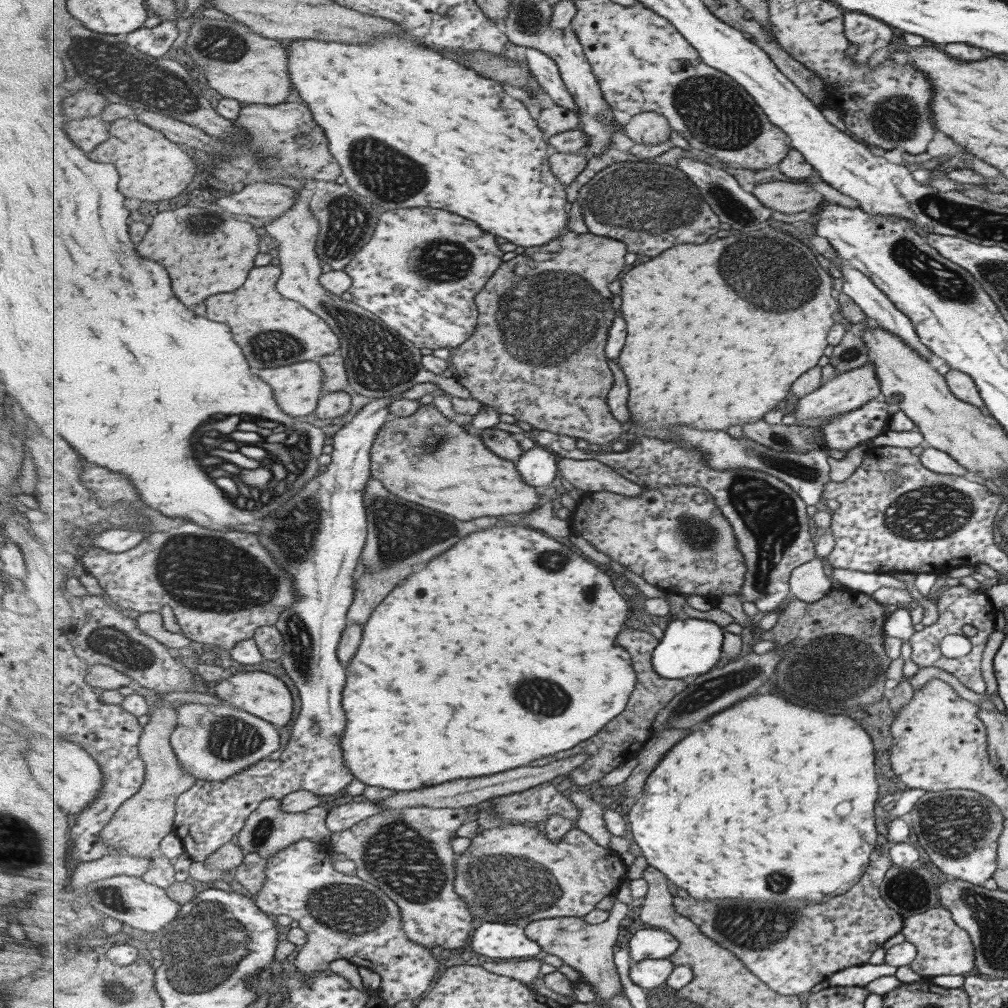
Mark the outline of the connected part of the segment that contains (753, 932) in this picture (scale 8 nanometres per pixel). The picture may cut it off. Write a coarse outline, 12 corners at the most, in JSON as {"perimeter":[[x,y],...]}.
{"perimeter":[[871,856],[823,904],[674,897],[783,995],[811,987],[902,929]]}

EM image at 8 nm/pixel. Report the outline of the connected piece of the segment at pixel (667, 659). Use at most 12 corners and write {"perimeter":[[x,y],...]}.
{"perimeter":[[676,616],[654,652],[668,679],[710,673],[725,631],[711,620]]}

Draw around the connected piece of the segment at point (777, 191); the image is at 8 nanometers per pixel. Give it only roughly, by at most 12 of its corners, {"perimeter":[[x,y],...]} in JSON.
{"perimeter":[[804,181],[755,184],[752,193],[785,214],[824,201]]}

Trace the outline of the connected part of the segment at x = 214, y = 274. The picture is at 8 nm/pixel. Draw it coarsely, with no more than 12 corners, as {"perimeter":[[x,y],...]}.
{"perimeter":[[155,216],[139,254],[171,270],[183,304],[239,290],[259,254],[249,222]]}

